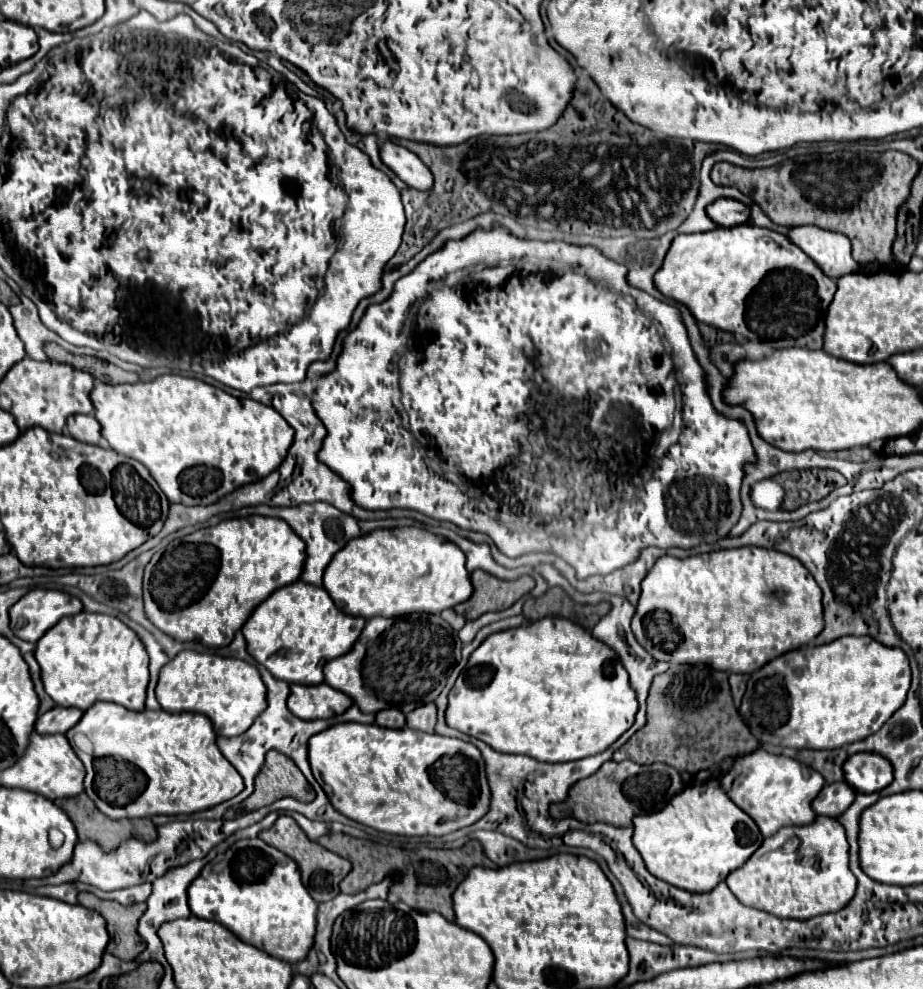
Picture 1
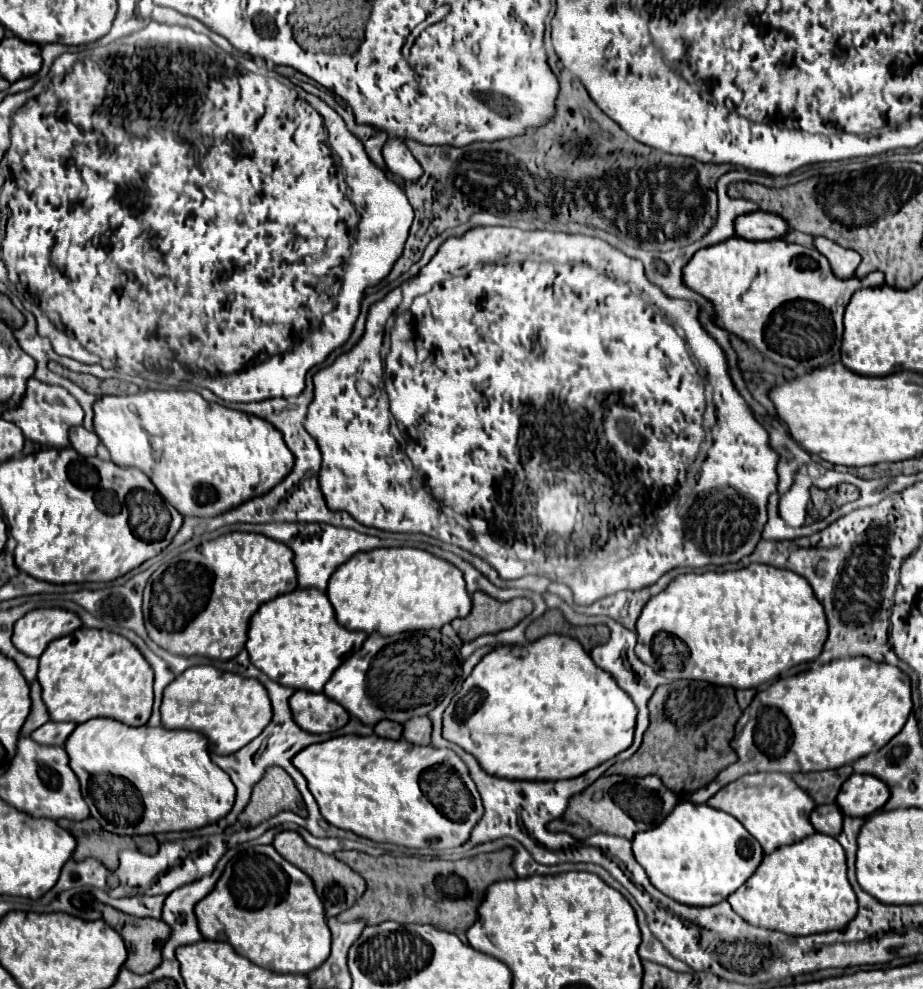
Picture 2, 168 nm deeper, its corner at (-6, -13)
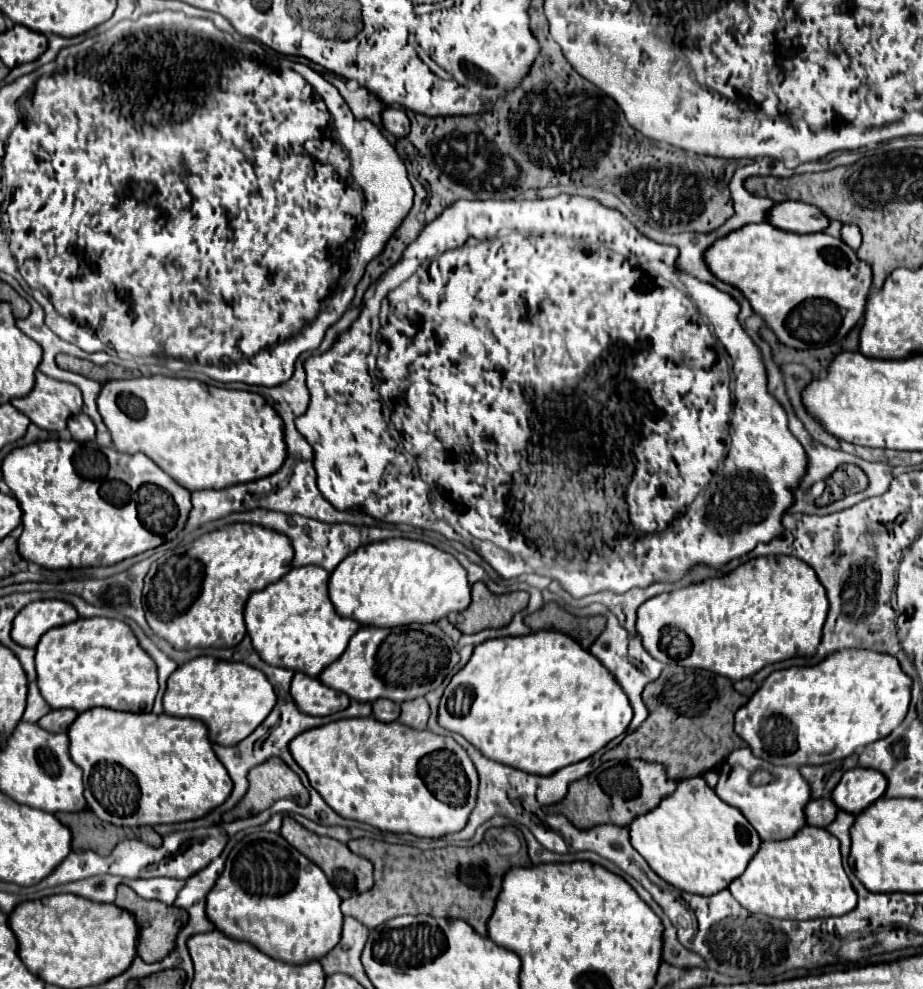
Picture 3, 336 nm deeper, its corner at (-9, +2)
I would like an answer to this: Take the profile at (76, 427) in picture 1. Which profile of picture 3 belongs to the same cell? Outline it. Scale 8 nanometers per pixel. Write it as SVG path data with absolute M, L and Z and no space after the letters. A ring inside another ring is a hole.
M77 413L67 421L67 429L75 441L93 441L95 439L95 425L85 413Z

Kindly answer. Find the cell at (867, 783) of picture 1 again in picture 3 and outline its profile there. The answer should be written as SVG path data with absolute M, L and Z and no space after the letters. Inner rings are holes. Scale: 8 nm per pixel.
M855 767L843 773L839 785L831 793L831 799L841 811L857 815L873 801L877 801L885 793L885 789L887 781L883 775L879 775L879 771Z

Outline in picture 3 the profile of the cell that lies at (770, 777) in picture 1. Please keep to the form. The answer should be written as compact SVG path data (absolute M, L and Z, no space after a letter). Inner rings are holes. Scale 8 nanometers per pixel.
M749 747L735 749L721 765L719 769L719 783L715 787L715 793L729 803L731 807L741 809L741 813L747 817L747 821L755 827L761 841L781 841L787 837L793 837L803 825L805 825L805 805L811 799L809 785L801 777L801 773L795 767L783 767L775 779L767 785L751 785L751 775L759 769L767 769L769 765L755 757Z

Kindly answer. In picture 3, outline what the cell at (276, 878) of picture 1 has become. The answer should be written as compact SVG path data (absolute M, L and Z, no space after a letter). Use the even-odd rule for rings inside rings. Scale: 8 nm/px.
M257 831L241 839L227 857L225 871L207 897L207 917L221 933L227 933L227 937L249 941L269 957L287 963L307 963L321 959L339 943L343 925L343 913L339 905L341 899L337 891L315 863L311 863L297 849L289 847L281 835Z

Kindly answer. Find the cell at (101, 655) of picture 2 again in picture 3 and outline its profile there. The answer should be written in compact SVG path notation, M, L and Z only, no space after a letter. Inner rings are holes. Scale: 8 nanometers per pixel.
M107 617L77 619L75 623L47 631L37 643L35 669L37 669L39 691L43 699L51 705L51 709L69 707L75 709L77 713L83 713L91 707L107 707L115 711L147 713L151 711L157 695L157 667L153 659L139 647L129 625L119 619L107 619Z

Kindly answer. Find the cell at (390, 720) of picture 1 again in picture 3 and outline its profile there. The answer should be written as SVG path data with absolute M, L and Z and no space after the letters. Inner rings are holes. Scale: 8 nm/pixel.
M379 699L373 701L373 717L379 721L397 721L399 717L399 705L395 701L387 701L387 699Z

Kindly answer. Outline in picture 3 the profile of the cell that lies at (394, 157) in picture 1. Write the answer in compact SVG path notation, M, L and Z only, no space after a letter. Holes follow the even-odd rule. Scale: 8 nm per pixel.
M385 107L381 117L383 117L383 127L391 131L395 137L403 137L409 131L409 117L401 107Z

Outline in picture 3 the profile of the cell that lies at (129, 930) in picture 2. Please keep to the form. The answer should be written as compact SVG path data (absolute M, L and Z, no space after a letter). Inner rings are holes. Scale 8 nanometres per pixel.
M129 887L123 889L123 895L119 893L117 905L123 909L129 909L139 923L141 929L141 937L139 937L139 945L137 945L137 955L145 961L145 963L155 963L161 961L163 957L167 957L171 953L171 949L175 949L175 939L181 931L181 925L187 923L187 913L185 909L181 911L175 905L163 905L161 901L147 901L137 897Z

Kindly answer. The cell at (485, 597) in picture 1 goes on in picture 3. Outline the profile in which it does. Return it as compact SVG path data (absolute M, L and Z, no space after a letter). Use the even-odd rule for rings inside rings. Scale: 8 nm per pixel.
M483 583L471 587L471 605L463 613L451 613L449 621L461 633L479 633L483 629L499 629L511 623L513 615L527 607L529 595L525 591L493 595Z

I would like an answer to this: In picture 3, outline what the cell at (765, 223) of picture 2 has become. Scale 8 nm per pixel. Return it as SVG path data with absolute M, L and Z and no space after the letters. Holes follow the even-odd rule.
M785 201L769 211L769 223L793 233L819 233L829 227L829 217L809 203Z

